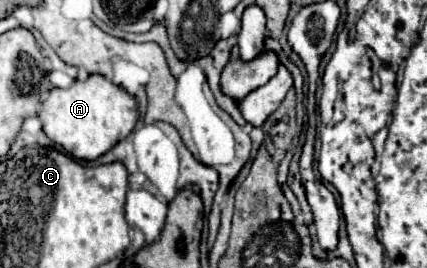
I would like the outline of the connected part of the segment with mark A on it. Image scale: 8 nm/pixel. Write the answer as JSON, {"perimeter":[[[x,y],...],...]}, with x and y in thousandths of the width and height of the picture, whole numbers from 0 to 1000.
{"perimeter":[[[213,280],[204,302],[176,302],[162,332],[119,332],[96,384],[91,444],[105,504],[129,541],[148,549],[176,593],[218,601],[311,489],[321,459],[321,377],[241,280]]]}

